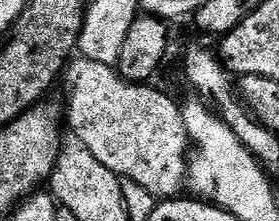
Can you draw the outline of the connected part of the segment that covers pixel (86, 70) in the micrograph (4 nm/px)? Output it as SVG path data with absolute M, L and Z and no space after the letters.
M75 59L67 67L64 80L70 83L70 97L64 103L64 118L73 139L84 142L99 162L104 162L121 179L130 179L157 198L174 198L188 184L188 157L192 151L190 135L184 126L179 101L150 88L149 83L131 84L118 73L117 67L101 64L101 59Z

